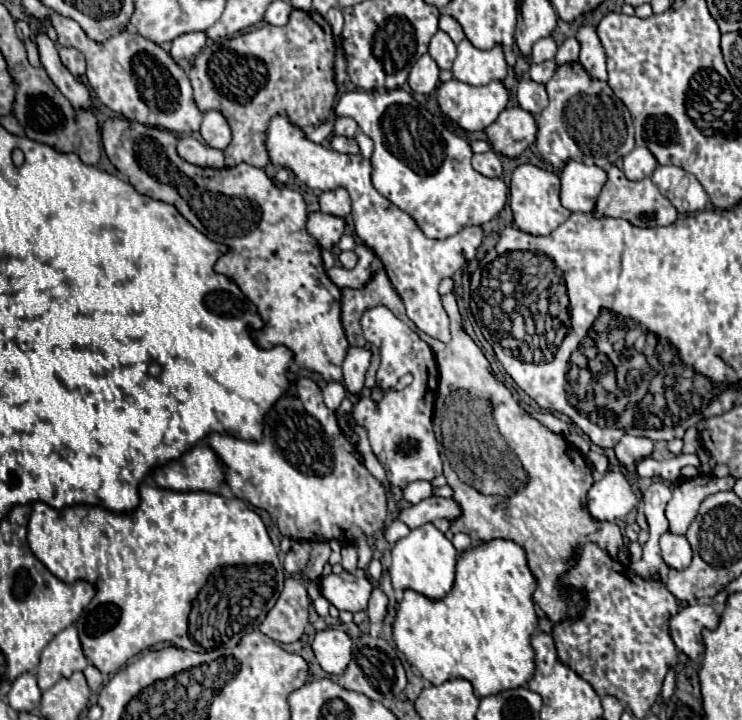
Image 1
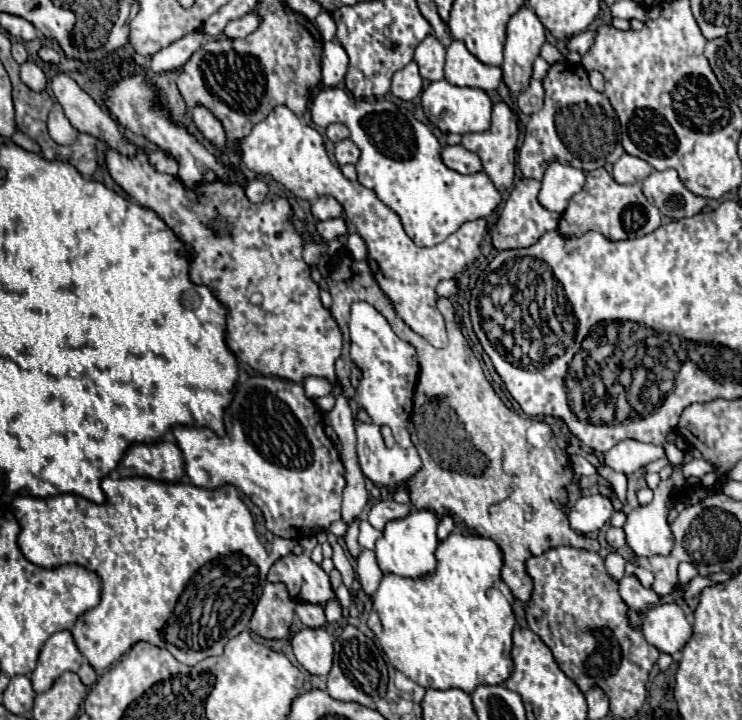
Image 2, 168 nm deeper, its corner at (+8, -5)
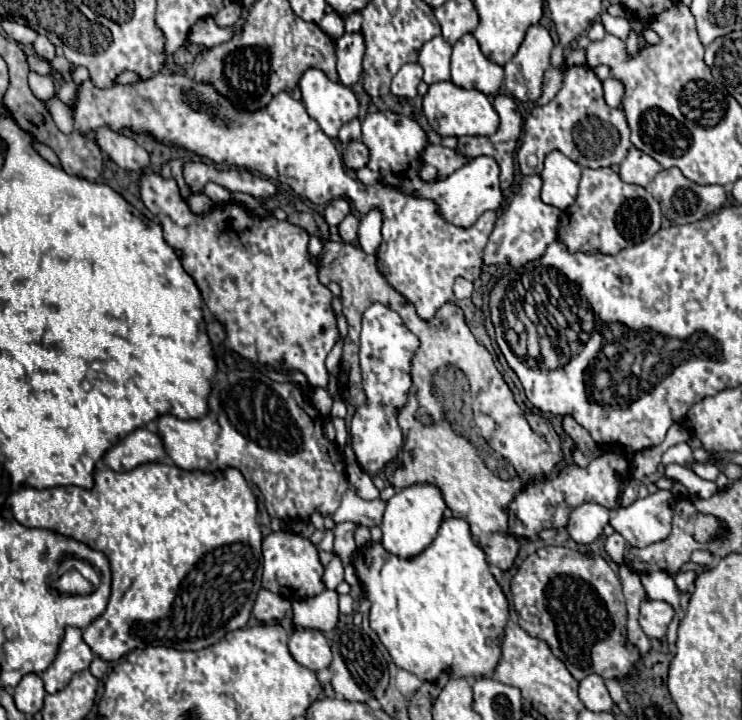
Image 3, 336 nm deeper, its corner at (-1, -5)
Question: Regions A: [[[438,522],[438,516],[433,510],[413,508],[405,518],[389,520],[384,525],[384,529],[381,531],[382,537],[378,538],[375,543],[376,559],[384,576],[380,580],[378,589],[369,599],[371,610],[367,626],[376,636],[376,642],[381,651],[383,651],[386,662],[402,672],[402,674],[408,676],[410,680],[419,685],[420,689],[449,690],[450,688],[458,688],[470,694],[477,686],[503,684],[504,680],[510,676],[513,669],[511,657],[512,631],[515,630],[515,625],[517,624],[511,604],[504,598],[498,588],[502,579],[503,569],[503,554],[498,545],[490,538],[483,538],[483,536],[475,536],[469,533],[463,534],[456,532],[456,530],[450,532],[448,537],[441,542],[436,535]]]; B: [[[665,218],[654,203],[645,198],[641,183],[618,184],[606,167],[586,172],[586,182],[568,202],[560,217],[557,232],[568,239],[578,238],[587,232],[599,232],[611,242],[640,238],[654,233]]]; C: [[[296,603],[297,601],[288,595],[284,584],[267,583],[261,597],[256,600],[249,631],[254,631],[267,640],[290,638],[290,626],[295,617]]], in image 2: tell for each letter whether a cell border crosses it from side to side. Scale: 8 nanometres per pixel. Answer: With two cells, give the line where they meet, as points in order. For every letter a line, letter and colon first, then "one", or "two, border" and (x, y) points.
A: two, border (439, 541), (433, 552), (435, 567), (431, 572), (417, 577), (391, 572), (384, 573)
B: one
C: one

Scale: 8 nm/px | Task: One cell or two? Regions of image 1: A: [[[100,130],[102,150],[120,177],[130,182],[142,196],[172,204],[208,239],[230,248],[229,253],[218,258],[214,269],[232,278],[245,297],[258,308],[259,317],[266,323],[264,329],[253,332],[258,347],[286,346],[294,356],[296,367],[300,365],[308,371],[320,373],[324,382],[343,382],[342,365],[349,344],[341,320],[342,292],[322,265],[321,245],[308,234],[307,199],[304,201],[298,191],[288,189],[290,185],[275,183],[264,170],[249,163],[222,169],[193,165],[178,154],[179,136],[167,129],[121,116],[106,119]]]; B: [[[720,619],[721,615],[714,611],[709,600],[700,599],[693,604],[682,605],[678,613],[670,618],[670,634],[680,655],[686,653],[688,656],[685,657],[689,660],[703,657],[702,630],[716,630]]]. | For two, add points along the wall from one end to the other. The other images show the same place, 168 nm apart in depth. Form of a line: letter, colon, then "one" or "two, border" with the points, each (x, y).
A: one
B: one

